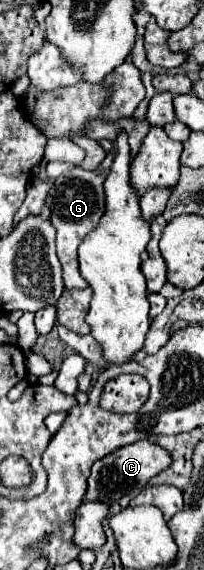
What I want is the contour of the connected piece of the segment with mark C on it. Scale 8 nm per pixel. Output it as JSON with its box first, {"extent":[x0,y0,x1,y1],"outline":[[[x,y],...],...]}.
{"extent":[86,439,172,503],"outline":[[[140,439],[132,445],[120,447],[114,453],[106,455],[104,459],[96,461],[92,465],[92,473],[88,477],[88,491],[86,491],[86,501],[102,501],[102,503],[112,503],[124,495],[138,495],[150,485],[150,479],[162,473],[172,465],[172,455],[160,447],[158,443],[150,439]]]}

